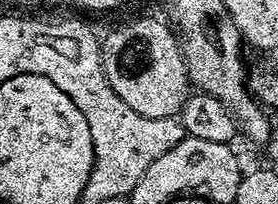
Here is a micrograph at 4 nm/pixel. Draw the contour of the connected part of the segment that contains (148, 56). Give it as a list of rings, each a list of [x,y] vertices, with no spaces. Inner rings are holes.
[[[136,18],[103,35],[100,55],[110,88],[142,116],[175,118],[190,93],[188,69],[173,27],[156,18]]]

